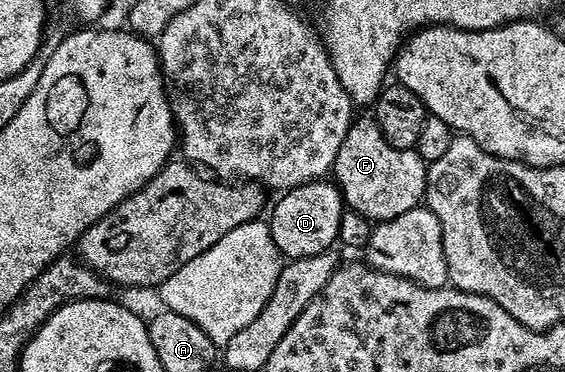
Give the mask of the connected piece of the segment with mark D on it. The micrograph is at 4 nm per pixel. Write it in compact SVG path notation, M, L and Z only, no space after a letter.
M331 180L311 181L287 190L272 209L268 226L278 251L288 259L318 255L333 248L338 241L338 227L346 212L344 197Z

